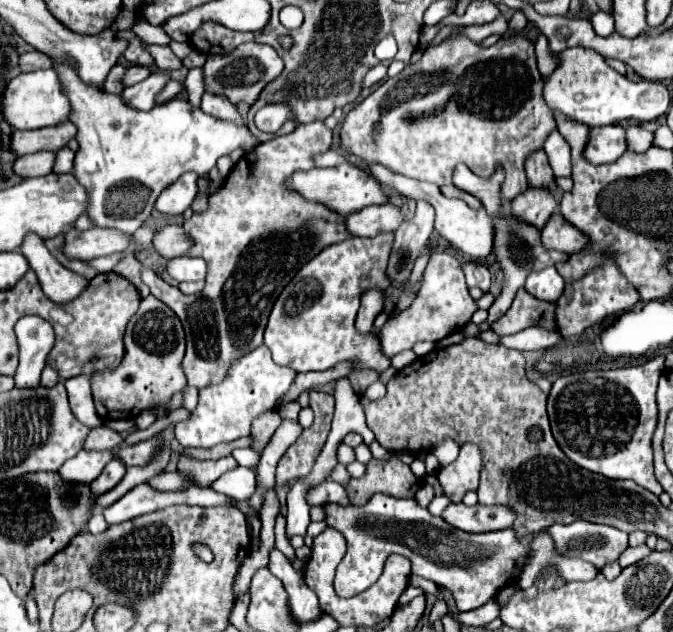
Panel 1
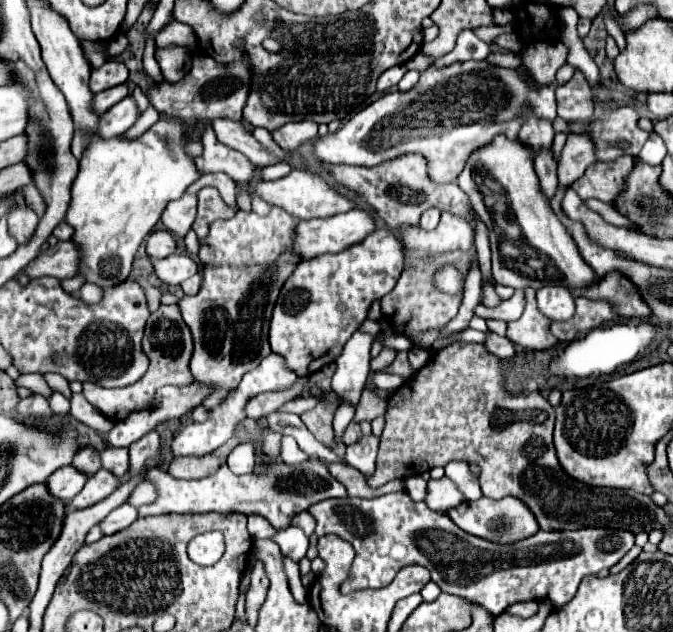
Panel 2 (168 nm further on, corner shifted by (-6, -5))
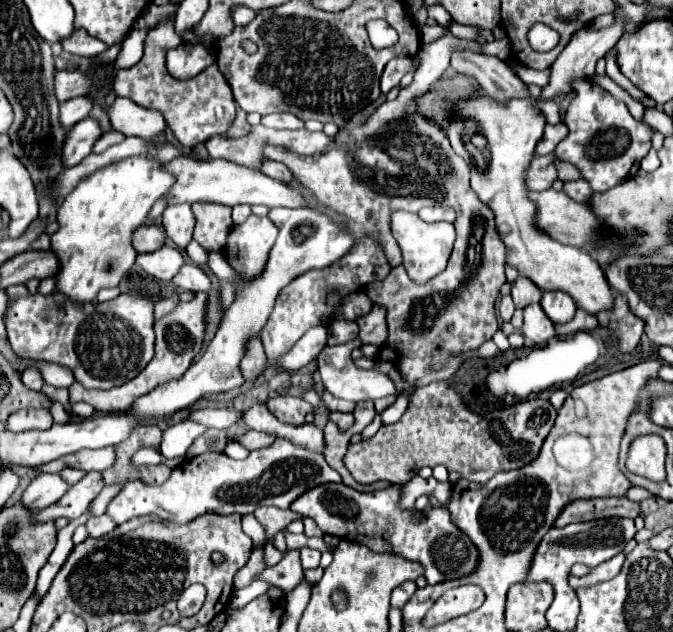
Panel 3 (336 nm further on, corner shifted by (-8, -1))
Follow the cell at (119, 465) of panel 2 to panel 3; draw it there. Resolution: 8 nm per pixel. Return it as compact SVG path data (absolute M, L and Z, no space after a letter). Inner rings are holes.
M108 446L108 448L80 450L80 452L68 454L64 458L58 458L54 462L40 466L38 470L46 472L46 474L58 474L64 468L78 468L78 470L84 470L84 472L90 472L90 470L102 472L102 470L110 468L112 464L114 464L114 448Z

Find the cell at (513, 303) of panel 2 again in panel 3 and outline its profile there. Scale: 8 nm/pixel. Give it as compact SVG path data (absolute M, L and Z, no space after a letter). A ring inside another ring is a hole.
M526 276L520 278L520 286L514 286L514 300L516 300L516 304L520 308L526 308L526 306L530 306L534 302L540 302L542 294L544 292L540 288L536 288L536 284L532 284L532 280L528 280Z

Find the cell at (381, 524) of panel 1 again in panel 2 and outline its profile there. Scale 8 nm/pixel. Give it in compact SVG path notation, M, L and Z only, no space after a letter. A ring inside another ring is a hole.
M406 492L384 494L380 498L362 500L362 498L330 498L314 504L308 510L316 518L316 534L338 534L342 540L350 542L356 550L348 580L342 586L344 594L368 588L382 588L394 580L398 570L408 564L420 564L430 570L432 582L436 582L442 592L466 598L468 602L484 606L488 612L498 616L514 602L540 600L546 598L554 606L570 602L588 574L598 574L604 568L612 568L622 560L622 556L634 546L634 534L628 530L610 530L610 528L582 528L582 530L562 530L562 532L544 532L538 530L534 536L518 540L514 544L490 542L460 530L446 514L430 510L424 502L414 502Z

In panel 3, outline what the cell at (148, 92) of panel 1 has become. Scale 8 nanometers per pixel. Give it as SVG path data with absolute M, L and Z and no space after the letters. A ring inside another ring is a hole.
M84 118L68 130L68 140L64 140L64 164L70 168L80 164L90 152L94 142L100 138L100 124L92 118Z

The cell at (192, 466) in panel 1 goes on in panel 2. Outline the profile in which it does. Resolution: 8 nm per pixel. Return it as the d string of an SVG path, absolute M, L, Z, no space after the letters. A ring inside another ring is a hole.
M266 460L266 474L244 474L236 476L230 472L226 464L218 468L218 472L200 478L200 480L180 480L164 472L162 468L154 468L148 472L146 480L152 480L158 486L158 500L140 506L140 516L160 516L160 514L204 514L204 512L244 512L244 514L260 514L264 516L276 532L286 530L292 524L292 518L298 512L308 510L312 504L328 500L328 498L344 498L346 488L328 472L328 468L320 460L306 460L302 464L288 466L282 460Z

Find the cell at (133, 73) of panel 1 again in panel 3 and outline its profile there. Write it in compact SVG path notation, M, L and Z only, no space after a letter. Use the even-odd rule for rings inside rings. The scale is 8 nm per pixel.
M72 98L60 104L60 124L64 124L64 128L72 128L76 122L84 120L88 116L88 112L92 110L92 100L90 98Z

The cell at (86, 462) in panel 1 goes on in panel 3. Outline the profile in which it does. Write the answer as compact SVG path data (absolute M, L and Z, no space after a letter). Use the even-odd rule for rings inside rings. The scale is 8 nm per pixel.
M38 474L30 482L30 486L22 492L20 500L24 508L28 508L30 512L36 512L60 500L68 488L70 486L58 474Z

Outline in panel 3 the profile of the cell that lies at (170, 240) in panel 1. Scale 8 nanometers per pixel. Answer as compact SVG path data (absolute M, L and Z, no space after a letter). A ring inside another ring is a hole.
M144 224L140 228L136 228L136 232L132 234L134 238L134 248L136 252L154 252L156 248L160 248L166 240L166 234L160 226L152 226L152 224Z

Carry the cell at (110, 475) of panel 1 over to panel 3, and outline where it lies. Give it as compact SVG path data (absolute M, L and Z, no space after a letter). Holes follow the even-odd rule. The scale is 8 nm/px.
M88 472L78 484L74 484L60 502L34 512L32 520L36 520L36 524L48 522L48 520L56 520L56 518L68 518L74 520L78 516L82 516L88 508L88 504L100 494L100 490L104 488L104 482L100 478L100 472Z

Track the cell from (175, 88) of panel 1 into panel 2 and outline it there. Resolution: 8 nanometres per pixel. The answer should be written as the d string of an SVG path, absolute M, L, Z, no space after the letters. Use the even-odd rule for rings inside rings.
M150 104L144 112L142 112L142 116L138 118L138 122L124 134L124 136L128 136L128 138L134 138L134 136L140 136L142 132L146 132L156 120L160 118L160 112Z

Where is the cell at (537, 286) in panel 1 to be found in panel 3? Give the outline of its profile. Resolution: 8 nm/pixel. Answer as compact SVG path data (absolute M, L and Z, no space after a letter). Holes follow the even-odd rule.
M544 292L540 306L554 324L564 324L572 320L576 312L576 304L566 292Z

